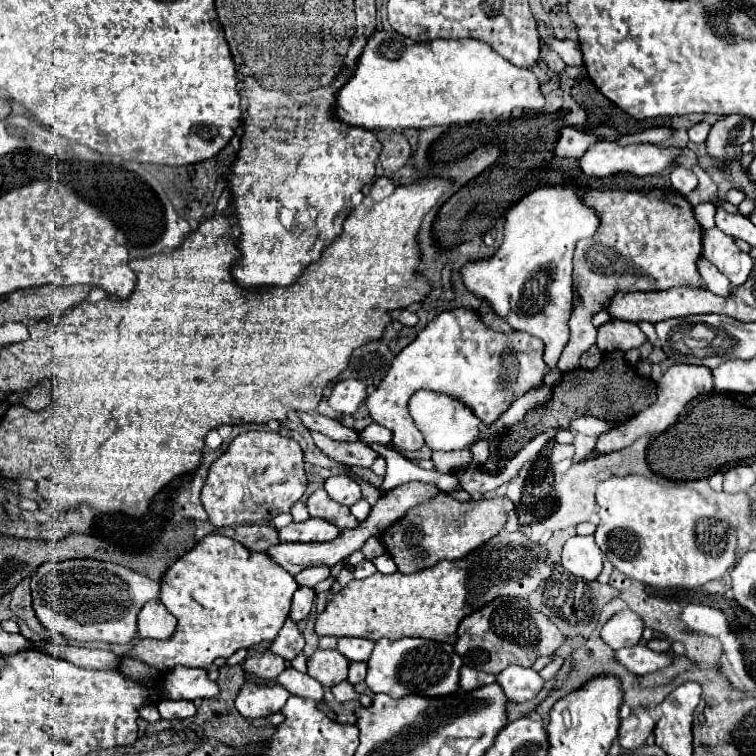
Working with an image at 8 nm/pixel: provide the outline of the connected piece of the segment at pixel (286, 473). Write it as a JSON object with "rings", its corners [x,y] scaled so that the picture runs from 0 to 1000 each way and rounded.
{"rings":[[[327,570],[313,575],[300,597],[279,612],[274,636],[266,647],[266,668],[276,681],[276,692],[287,700],[361,689],[364,681],[382,679],[401,657],[406,639],[401,597],[393,583],[356,570]]]}

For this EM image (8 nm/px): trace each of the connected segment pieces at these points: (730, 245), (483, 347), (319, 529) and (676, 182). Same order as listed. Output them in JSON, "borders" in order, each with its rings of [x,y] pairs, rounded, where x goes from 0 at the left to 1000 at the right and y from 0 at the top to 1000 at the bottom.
{"borders":[[[[948,300],[933,306],[933,343],[964,366],[970,380],[983,377],[996,356],[996,343],[975,327],[970,313],[959,311]]],[[[599,409],[586,411],[575,422],[570,422],[562,435],[520,475],[515,493],[504,504],[504,509],[496,515],[496,520],[485,522],[483,536],[488,541],[488,552],[493,560],[501,560],[512,565],[520,573],[520,589],[530,597],[554,597],[560,591],[560,575],[549,565],[546,552],[541,549],[541,528],[549,517],[573,517],[583,522],[594,522],[612,536],[618,536],[642,562],[649,562],[657,557],[681,528],[694,522],[702,512],[710,512],[718,504],[721,496],[721,478],[718,478],[718,451],[710,446],[702,446],[697,440],[655,440],[644,435],[636,425],[636,419],[626,409]]],[[[425,687],[385,692],[366,702],[372,716],[393,716],[393,718],[430,718],[430,716],[440,716],[448,708],[448,700],[443,694]]],[[[901,218],[898,221],[890,221],[888,224],[888,247],[896,250],[898,255],[911,258],[922,247],[922,234],[909,221],[901,221]]]]}

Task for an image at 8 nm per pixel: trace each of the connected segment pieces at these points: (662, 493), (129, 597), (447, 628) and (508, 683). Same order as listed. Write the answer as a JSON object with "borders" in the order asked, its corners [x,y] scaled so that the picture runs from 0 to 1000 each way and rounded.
{"borders":[[[[856,620],[856,631],[848,631],[848,628],[827,628],[827,631],[808,631],[803,636],[798,636],[792,644],[790,644],[790,665],[792,665],[792,697],[787,702],[787,716],[790,721],[795,724],[795,729],[803,734],[803,739],[811,745],[813,753],[819,753],[821,758],[827,758],[832,766],[837,769],[845,769],[845,771],[853,771],[853,774],[861,774],[861,776],[869,776],[869,779],[890,779],[890,776],[901,776],[901,779],[922,779],[927,774],[933,774],[935,769],[943,769],[943,766],[954,766],[962,753],[972,745],[972,726],[975,726],[975,700],[964,692],[964,689],[954,689],[951,687],[951,677],[955,673],[955,663],[951,660],[960,660],[960,652],[956,649],[956,628],[954,624],[947,624],[938,634],[926,634],[917,636],[890,636],[880,634]]],[[[91,739],[54,747],[41,763],[44,806],[52,824],[67,835],[54,861],[81,869],[75,843],[104,851],[173,851],[181,843],[181,811],[194,795],[210,790],[210,771],[168,750],[126,739]]],[[[687,702],[668,705],[671,710],[649,712],[607,742],[581,742],[578,747],[544,761],[528,755],[520,761],[496,758],[478,769],[462,769],[422,813],[417,837],[422,843],[480,843],[491,848],[504,843],[562,843],[602,851],[610,819],[626,811],[626,806],[636,806],[636,800],[663,787],[697,790],[729,761],[729,750],[721,742],[724,731],[710,718]]],[[[673,880],[657,893],[657,906],[663,906],[673,930],[697,930],[713,919],[721,909],[721,898],[702,882]]]]}

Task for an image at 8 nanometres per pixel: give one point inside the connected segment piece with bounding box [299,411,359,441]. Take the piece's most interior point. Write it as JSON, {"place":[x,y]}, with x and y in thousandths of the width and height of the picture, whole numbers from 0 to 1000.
{"place":[414,557]}

